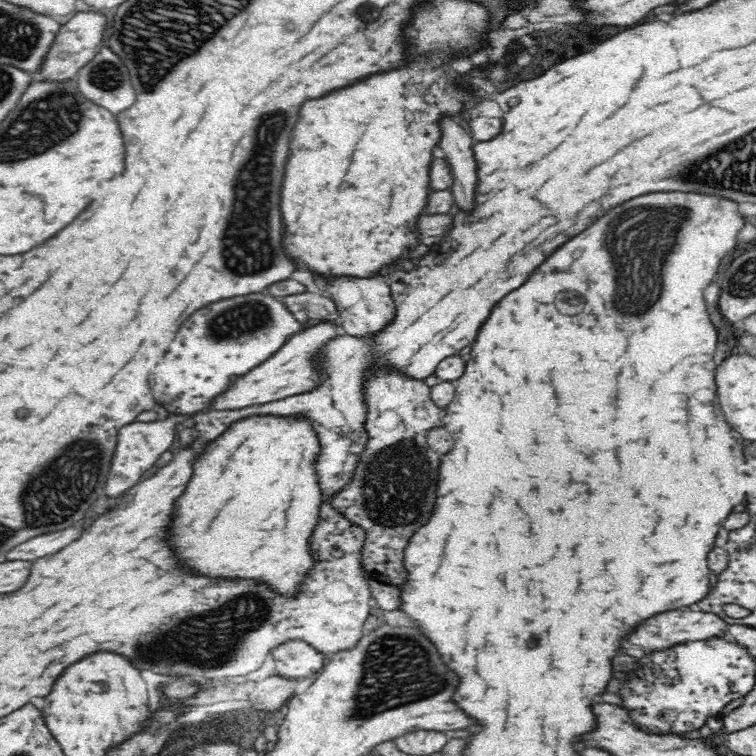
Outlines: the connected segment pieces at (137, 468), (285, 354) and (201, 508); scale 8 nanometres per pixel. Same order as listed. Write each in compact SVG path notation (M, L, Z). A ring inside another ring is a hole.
M170 413L163 420L151 422L136 421L132 422L132 424L126 424L122 428L122 432L118 434L118 446L116 446L116 454L112 458L112 468L110 468L108 482L106 482L106 496L118 498L128 488L132 488L134 484L138 484L142 478L145 478L148 470L154 466L154 462L172 446L176 425L182 423L187 418L189 418L188 415Z
M332 323L320 324L314 326L310 330L304 330L302 334L296 334L294 338L290 338L278 352L276 356L272 356L270 360L266 360L264 364L260 364L258 368L250 370L246 376L238 378L238 382L234 382L224 394L216 396L214 402L208 406L210 410L238 410L238 408L246 408L246 406L254 406L254 404L264 404L264 402L272 402L272 400L280 400L286 396L294 396L298 392L308 392L310 388L318 386L318 372L312 366L312 358L316 356L316 352L322 348L322 344L326 344L331 338L344 334L342 328Z
M260 416L234 422L224 436L218 436L206 448L196 464L194 480L190 480L182 500L178 500L170 542L176 546L180 560L210 576L264 580L280 594L292 596L305 579L304 572L313 566L312 560L308 560L308 538L322 504L322 492L312 468L314 456L318 456L318 438L306 420Z

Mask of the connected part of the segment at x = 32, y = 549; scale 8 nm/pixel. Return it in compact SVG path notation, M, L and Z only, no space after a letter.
M66 528L66 530L52 532L52 534L42 534L42 536L30 538L28 542L12 548L6 554L6 558L8 560L36 560L48 554L56 554L66 544L78 540L80 534L82 534L82 528Z

